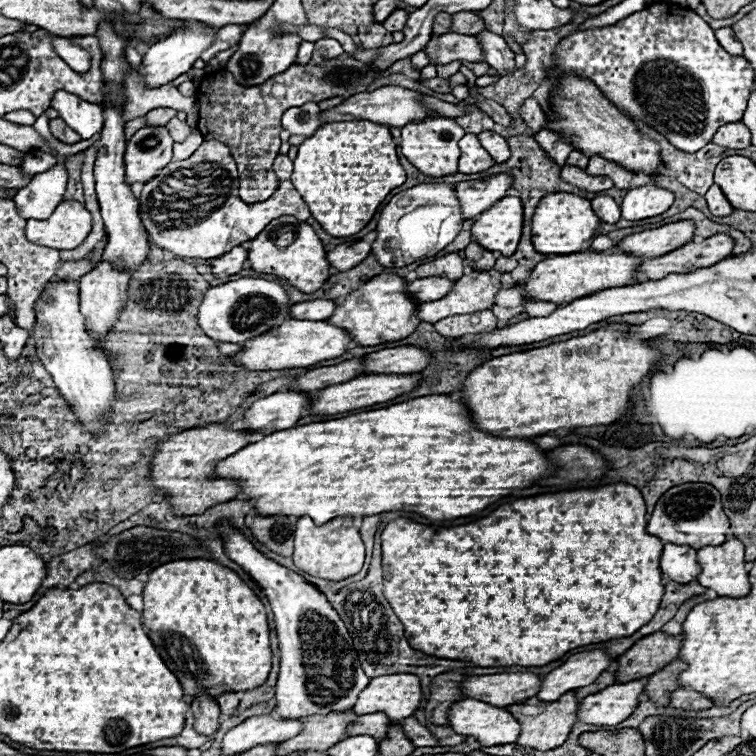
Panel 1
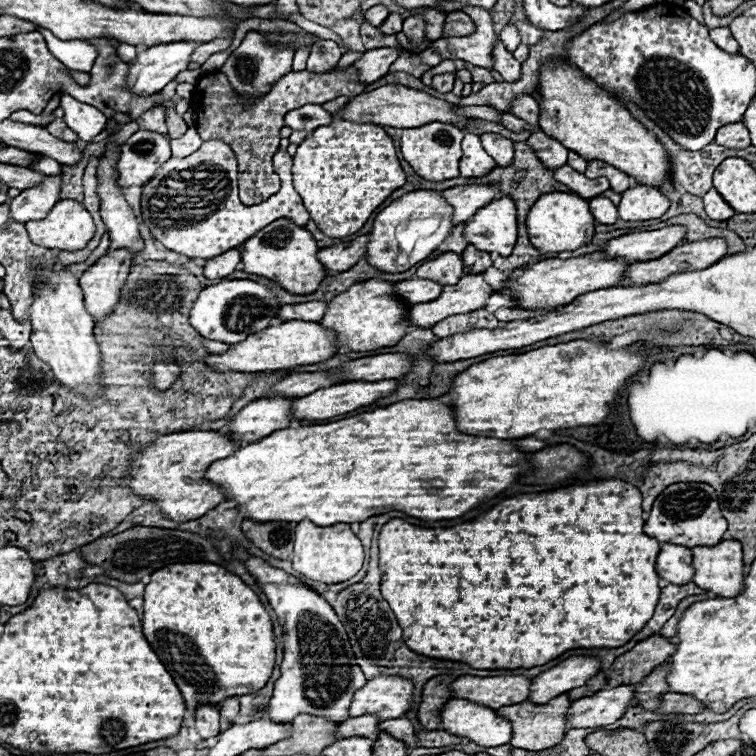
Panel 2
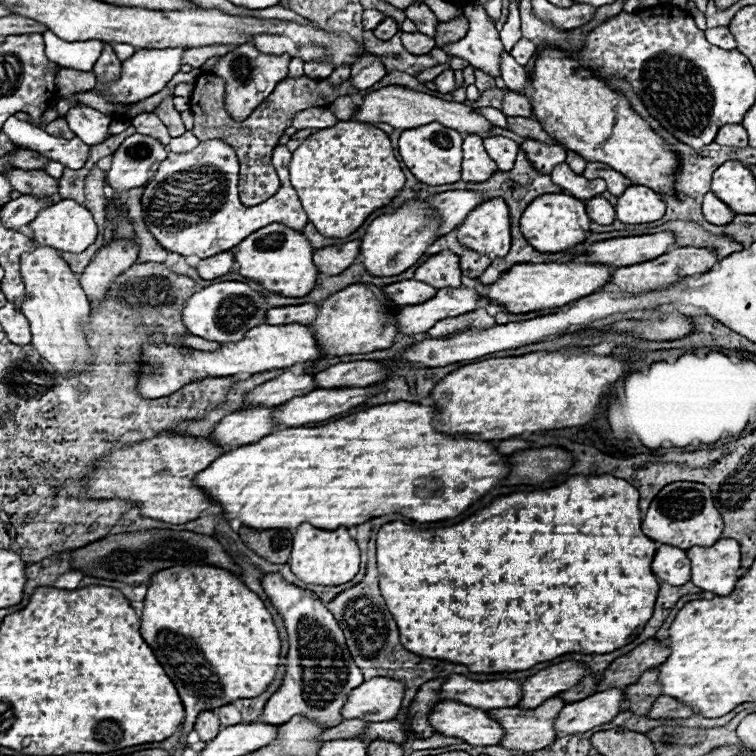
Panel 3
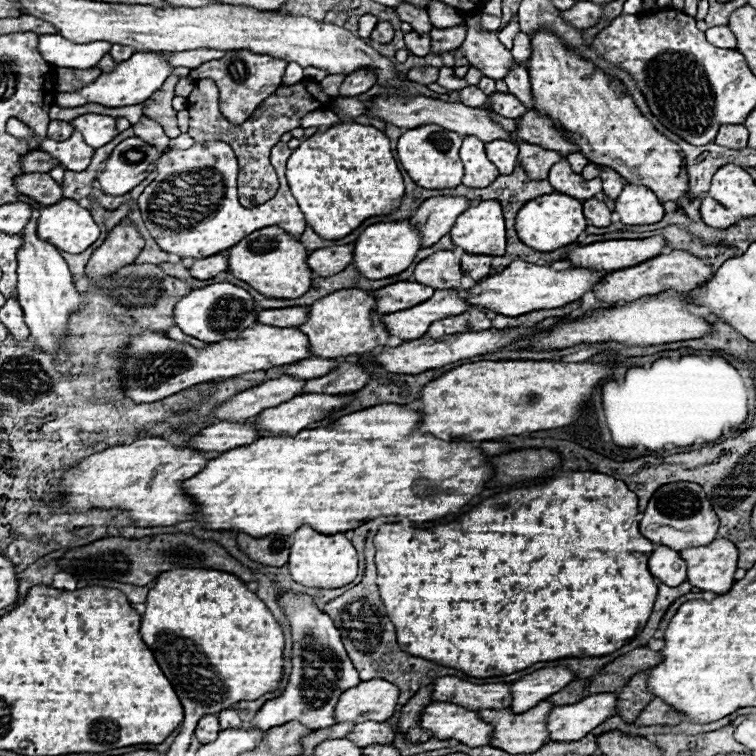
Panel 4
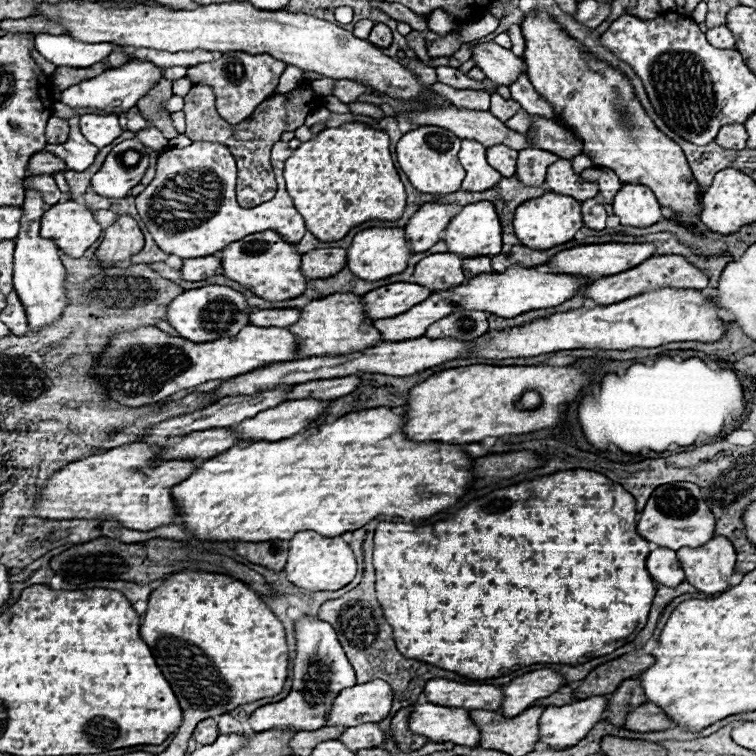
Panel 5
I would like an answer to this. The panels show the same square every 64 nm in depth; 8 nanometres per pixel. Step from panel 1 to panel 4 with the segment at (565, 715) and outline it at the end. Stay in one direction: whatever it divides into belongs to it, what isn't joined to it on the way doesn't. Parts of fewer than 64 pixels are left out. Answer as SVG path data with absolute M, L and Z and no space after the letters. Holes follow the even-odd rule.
M544 700L536 708L528 712L512 712L512 710L478 710L480 718L488 720L494 726L494 736L492 736L492 746L504 748L506 752L536 752L536 748L542 748L550 740L550 732L546 726L546 718L552 712L554 704Z

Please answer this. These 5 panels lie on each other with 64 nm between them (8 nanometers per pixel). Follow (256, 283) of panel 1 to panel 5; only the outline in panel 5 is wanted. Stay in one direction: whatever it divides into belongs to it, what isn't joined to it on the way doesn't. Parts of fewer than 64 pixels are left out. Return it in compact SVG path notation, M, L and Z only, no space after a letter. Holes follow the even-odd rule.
M210 284L204 288L186 290L182 296L176 296L176 300L172 300L172 306L168 306L168 322L186 340L212 342L218 338L236 336L238 330L250 324L250 312L252 308L248 306L246 296L242 292L228 286Z

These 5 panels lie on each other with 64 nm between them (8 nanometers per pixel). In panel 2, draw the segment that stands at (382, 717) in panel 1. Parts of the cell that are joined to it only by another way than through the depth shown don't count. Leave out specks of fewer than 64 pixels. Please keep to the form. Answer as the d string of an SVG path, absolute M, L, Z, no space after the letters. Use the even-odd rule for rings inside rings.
M372 714L348 718L338 728L338 738L340 736L372 736L372 740L376 740L380 736L380 720Z

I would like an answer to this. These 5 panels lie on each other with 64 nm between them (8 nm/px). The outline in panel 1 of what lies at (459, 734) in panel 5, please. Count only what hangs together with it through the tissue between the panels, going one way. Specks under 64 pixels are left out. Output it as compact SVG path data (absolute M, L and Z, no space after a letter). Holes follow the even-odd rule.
M464 698L452 704L448 712L448 726L462 736L472 736L480 744L508 744L518 742L520 722L508 714L506 708L498 708L480 700Z

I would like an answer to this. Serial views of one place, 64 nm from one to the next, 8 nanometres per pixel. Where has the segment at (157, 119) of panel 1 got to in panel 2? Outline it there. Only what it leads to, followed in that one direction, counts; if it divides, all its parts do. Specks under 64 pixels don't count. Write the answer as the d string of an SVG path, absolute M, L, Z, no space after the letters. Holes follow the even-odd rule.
M148 110L138 120L140 130L154 130L154 132L164 132L166 134L164 118L166 118L166 110Z

